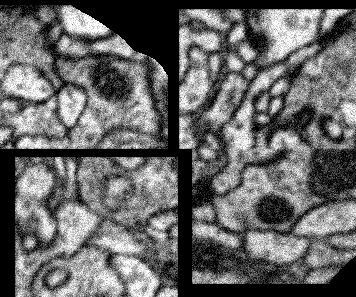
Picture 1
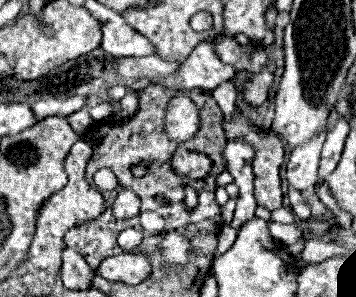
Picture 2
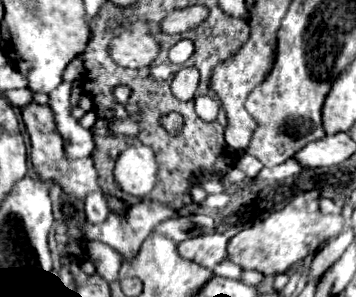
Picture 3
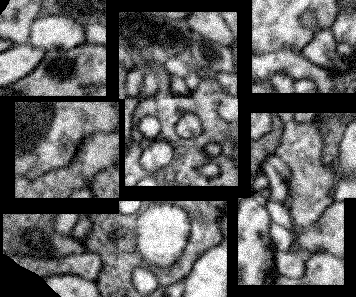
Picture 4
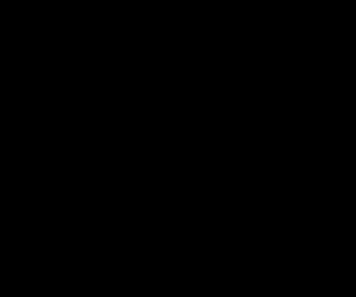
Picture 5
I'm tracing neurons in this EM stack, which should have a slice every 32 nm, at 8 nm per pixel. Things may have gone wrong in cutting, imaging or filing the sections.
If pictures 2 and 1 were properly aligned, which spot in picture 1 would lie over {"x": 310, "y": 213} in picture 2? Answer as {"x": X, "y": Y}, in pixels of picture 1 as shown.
{"x": 208, "y": 57}

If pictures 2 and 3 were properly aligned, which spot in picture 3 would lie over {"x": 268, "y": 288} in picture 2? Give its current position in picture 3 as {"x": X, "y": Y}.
{"x": 26, "y": 22}

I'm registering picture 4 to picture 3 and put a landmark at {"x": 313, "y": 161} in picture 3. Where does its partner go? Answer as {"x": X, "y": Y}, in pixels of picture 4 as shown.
{"x": 77, "y": 29}

